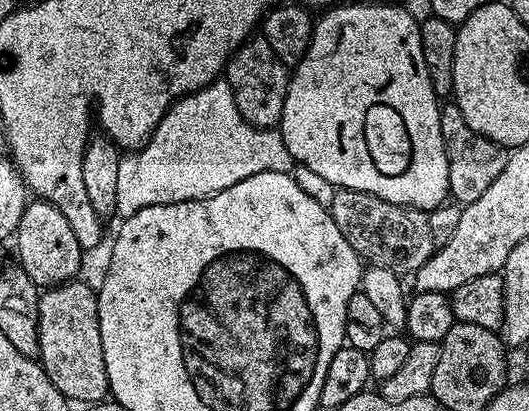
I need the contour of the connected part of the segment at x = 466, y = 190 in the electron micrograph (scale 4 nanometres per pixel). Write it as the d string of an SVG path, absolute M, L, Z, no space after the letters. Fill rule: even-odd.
M454 104L444 105L439 111L441 120L441 136L445 144L445 156L449 164L449 188L450 197L458 205L465 207L477 201L488 188L493 185L493 180L505 172L508 147L498 146L493 140L473 132L469 124L459 114L458 106Z

